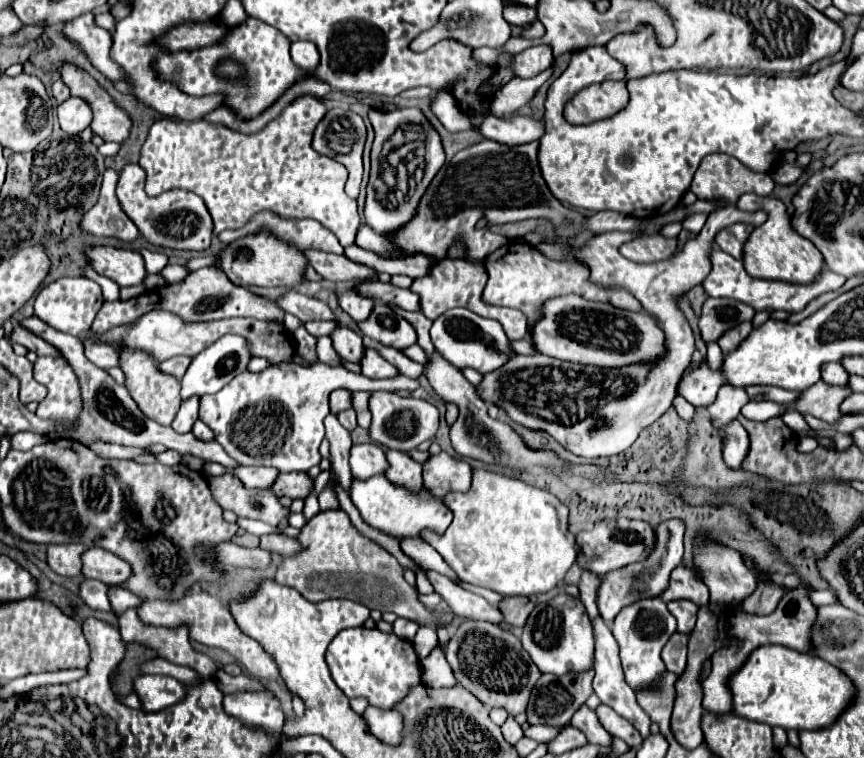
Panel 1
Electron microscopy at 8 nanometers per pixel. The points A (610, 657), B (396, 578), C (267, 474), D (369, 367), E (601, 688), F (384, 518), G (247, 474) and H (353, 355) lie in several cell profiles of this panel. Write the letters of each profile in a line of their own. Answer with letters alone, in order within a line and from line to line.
A E
B
C G
D
F
H

